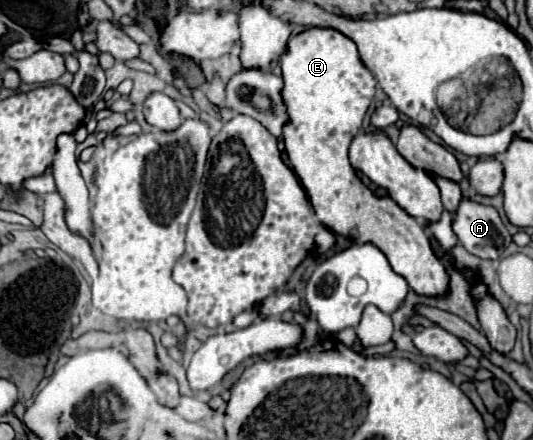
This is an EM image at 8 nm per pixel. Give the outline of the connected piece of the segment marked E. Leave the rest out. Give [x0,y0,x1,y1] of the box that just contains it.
[279,28,449,296]

